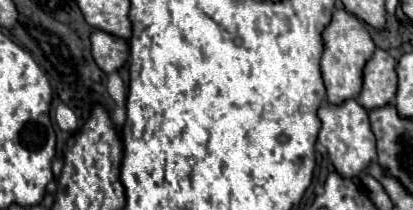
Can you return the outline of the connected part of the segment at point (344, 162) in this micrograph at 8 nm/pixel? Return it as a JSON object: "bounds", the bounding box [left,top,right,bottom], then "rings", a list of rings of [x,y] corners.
{"bounds":[319,100,375,178],"rings":[[[347,100],[341,106],[331,106],[323,104],[319,108],[319,120],[321,120],[321,130],[319,130],[319,142],[327,148],[329,160],[333,162],[335,170],[343,178],[355,178],[361,172],[369,168],[369,164],[375,160],[375,140],[373,132],[369,128],[369,118],[367,110],[359,106],[357,100]]]}

